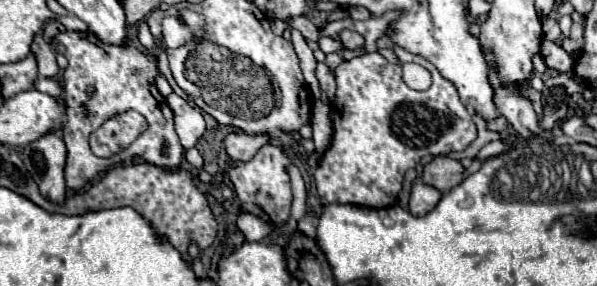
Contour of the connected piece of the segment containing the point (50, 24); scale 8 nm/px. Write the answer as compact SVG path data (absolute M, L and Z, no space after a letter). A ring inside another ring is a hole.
M51 19L51 21L47 21L45 27L43 27L43 37L47 39L47 43L51 43L53 37L55 37L57 33L61 33L61 31L65 31L65 25L59 23L57 19Z

